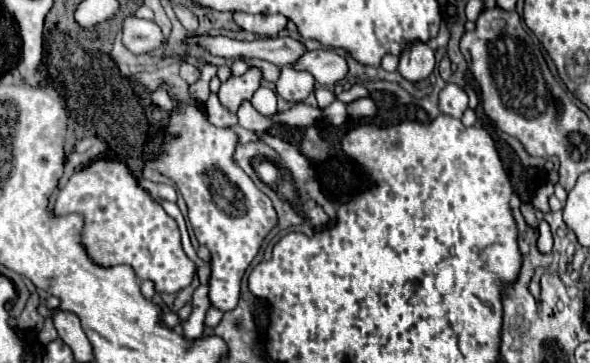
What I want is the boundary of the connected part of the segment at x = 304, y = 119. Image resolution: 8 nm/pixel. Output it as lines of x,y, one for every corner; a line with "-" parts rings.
303,102
294,104
286,113
274,115
271,118
278,123
286,123
288,126
309,127
321,118
321,110
311,107

